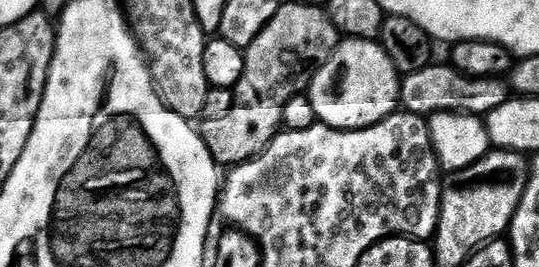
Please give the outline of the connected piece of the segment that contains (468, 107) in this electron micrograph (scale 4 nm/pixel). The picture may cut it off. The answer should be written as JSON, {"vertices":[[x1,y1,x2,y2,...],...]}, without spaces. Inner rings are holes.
{"vertices":[[432,65,406,76,401,83,401,107,413,115,430,117,436,111,457,111,485,117,493,109,505,105,513,91,503,77,473,77,462,75,456,67]]}

